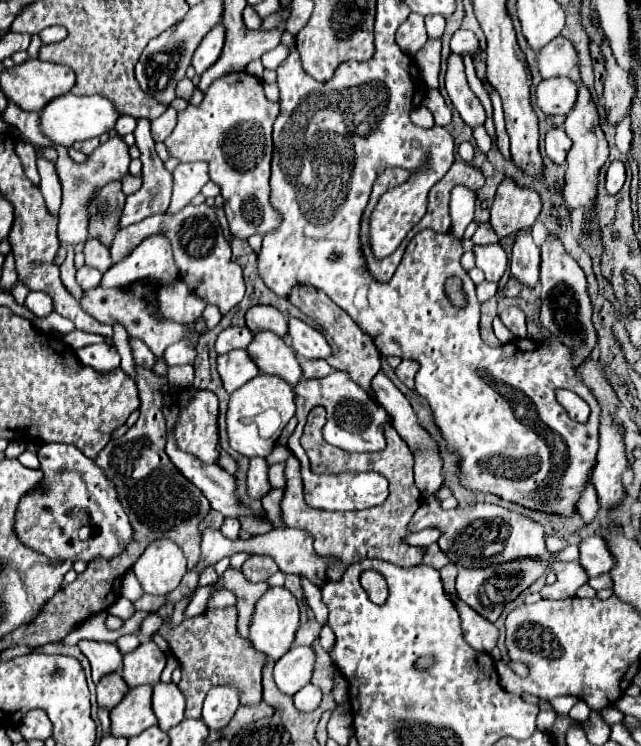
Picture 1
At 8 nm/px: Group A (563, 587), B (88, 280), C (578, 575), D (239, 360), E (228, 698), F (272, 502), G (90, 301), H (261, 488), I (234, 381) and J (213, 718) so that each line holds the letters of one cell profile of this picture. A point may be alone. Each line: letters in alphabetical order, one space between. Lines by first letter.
A C
B
D I
E J
F
G
H

